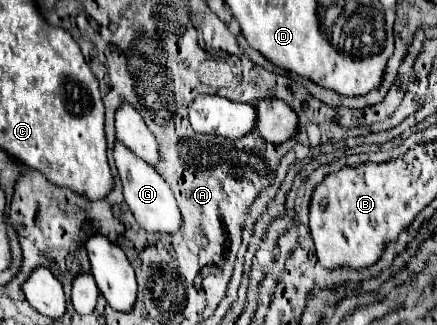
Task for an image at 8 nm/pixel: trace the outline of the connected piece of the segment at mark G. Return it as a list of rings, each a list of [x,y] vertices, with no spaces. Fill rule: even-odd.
[[[116,141],[114,145],[114,161],[122,179],[122,189],[124,189],[124,201],[130,207],[132,215],[136,217],[138,225],[146,231],[154,233],[174,233],[180,227],[180,211],[174,201],[174,195],[168,187],[168,183],[156,173],[152,165],[148,165],[144,159],[136,157],[126,145]]]

